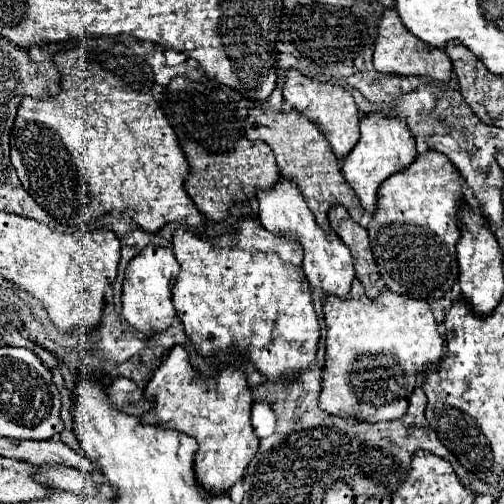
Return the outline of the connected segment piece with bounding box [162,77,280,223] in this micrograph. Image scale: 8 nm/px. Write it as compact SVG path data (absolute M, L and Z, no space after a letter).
M176 77L164 93L162 111L176 131L190 165L186 191L208 221L224 221L232 205L236 205L234 199L248 203L258 191L268 191L278 181L280 173L272 149L262 141L248 141L244 135L248 101L230 87Z

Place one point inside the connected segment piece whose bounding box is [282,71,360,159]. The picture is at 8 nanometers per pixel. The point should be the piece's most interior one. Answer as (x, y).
(331, 108)

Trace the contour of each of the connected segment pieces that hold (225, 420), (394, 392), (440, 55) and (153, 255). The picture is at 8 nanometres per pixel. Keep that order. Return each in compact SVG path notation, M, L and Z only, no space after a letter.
M174 347L168 357L154 371L144 387L146 399L152 407L142 415L142 425L158 425L162 429L176 429L198 441L194 455L194 475L198 485L208 493L226 493L244 475L244 469L258 451L258 437L250 425L252 393L246 387L246 377L240 371L226 369L216 379L200 379L188 363L184 347Z
M358 279L352 283L348 299L326 297L324 301L324 319L326 319L326 363L322 373L322 391L320 391L320 409L336 417L352 417L356 421L380 423L400 419L410 405L410 397L416 385L416 377L426 369L426 363L440 363L444 339L438 333L432 309L426 301L418 301L406 295L396 295L390 289L384 289L380 297L368 299L364 287Z
M388 9L378 27L378 39L374 45L374 69L382 75L406 75L406 77L428 77L436 81L448 81L452 75L452 61L444 49L434 49L414 37L400 21L398 13Z
M146 247L140 255L136 255L128 269L126 269L126 279L122 287L122 315L130 327L144 335L154 335L160 331L166 331L174 325L176 311L172 305L172 289L174 281L178 277L178 261L174 259L172 249L162 249L162 247Z

